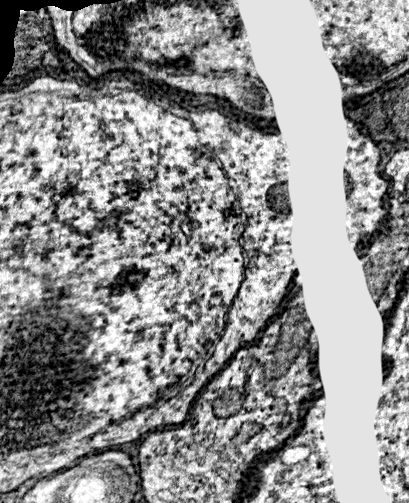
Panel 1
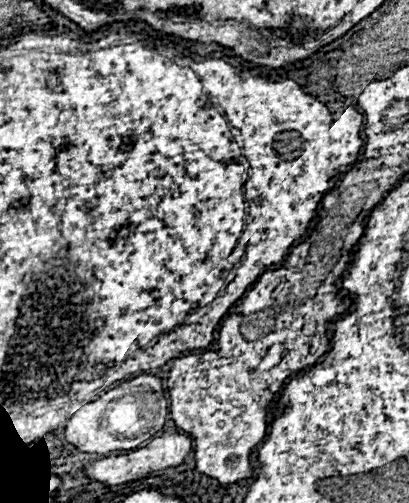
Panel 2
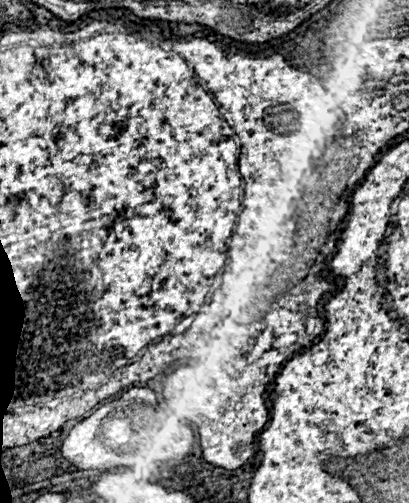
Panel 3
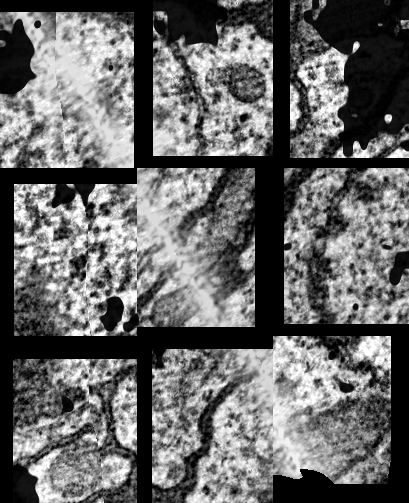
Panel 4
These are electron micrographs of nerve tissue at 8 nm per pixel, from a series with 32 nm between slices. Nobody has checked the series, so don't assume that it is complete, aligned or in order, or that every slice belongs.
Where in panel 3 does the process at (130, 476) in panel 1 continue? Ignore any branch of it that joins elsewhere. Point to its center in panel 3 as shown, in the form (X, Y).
(120, 432)

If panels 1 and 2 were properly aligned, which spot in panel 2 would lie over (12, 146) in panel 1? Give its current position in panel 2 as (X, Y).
(5, 103)

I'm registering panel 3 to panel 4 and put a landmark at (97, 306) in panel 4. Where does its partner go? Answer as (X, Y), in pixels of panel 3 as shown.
(139, 306)

